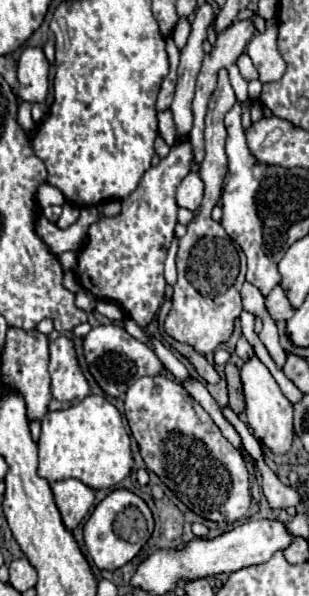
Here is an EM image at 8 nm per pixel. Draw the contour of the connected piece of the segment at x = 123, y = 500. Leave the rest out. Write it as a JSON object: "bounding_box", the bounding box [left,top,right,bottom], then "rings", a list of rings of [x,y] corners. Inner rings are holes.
{"bounding_box":[84,490,153,570],"rings":[[[114,490],[114,492],[110,492],[110,494],[108,494],[108,496],[106,496],[106,498],[104,498],[104,500],[102,500],[96,508],[94,508],[92,516],[90,516],[90,518],[88,518],[88,522],[84,524],[84,542],[86,542],[86,550],[88,550],[88,554],[92,556],[94,564],[96,564],[100,570],[116,570],[116,568],[124,566],[128,560],[132,560],[132,558],[140,552],[140,548],[142,548],[142,546],[144,546],[144,542],[150,538],[153,530],[153,515],[150,514],[150,510],[148,510],[148,506],[144,504],[144,500],[142,500],[142,498],[138,498],[136,494],[128,492],[128,490]],[[126,506],[136,506],[136,508],[144,514],[144,518],[146,518],[148,534],[146,534],[146,538],[142,538],[142,540],[140,540],[140,542],[136,542],[136,544],[130,544],[130,542],[126,542],[126,540],[118,538],[118,536],[114,534],[114,528],[112,528],[112,524],[114,524],[116,516],[118,516],[118,514],[120,514]]]}

